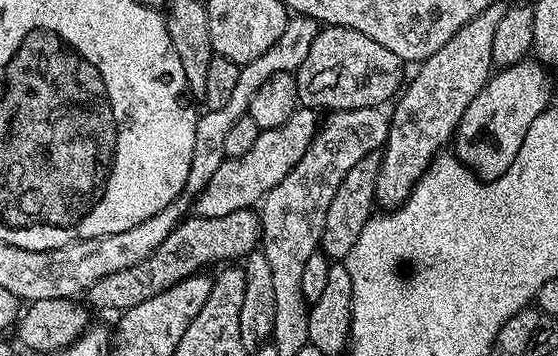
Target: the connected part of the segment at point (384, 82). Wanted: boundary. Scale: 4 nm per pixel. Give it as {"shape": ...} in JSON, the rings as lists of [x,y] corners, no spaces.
{"shape":[[[330,25],[317,32],[316,38],[310,43],[310,51],[306,51],[306,59],[302,59],[300,66],[294,70],[299,104],[317,111],[384,107],[401,92],[402,82],[405,80],[404,69],[398,55],[394,55],[394,51],[386,51],[382,43],[374,43],[370,35],[362,35],[362,31],[354,31],[341,25]]]}

